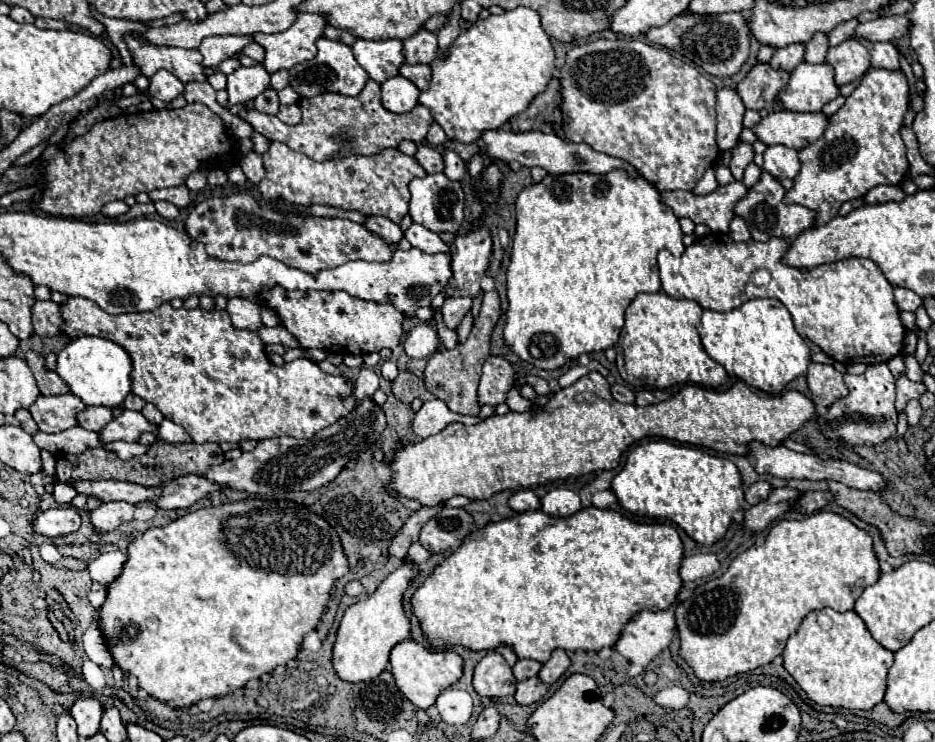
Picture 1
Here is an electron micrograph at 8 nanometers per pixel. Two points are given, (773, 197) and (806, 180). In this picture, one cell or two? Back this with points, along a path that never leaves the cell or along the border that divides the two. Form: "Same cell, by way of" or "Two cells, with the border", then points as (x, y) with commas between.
Two cells, with the border (786, 191), (785, 198), (783, 199), (786, 204), (803, 205), (803, 207), (812, 209), (817, 213), (816, 226)

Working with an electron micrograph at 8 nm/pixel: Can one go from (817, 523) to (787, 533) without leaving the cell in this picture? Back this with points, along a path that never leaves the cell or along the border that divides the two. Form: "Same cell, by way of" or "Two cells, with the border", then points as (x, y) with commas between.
Same cell, by way of (802, 527)

